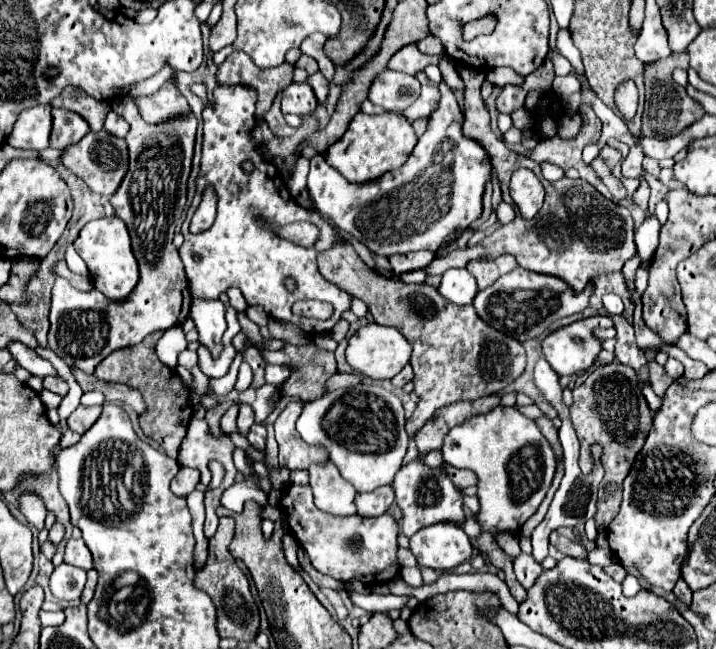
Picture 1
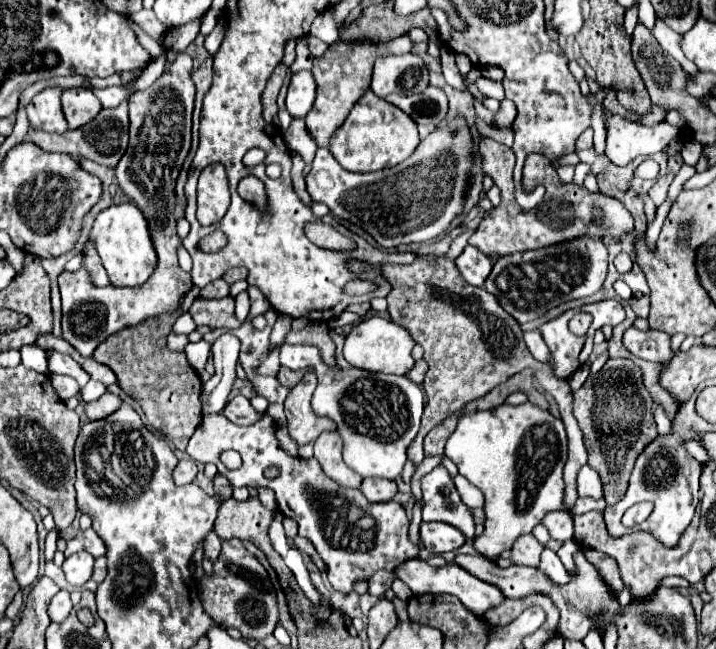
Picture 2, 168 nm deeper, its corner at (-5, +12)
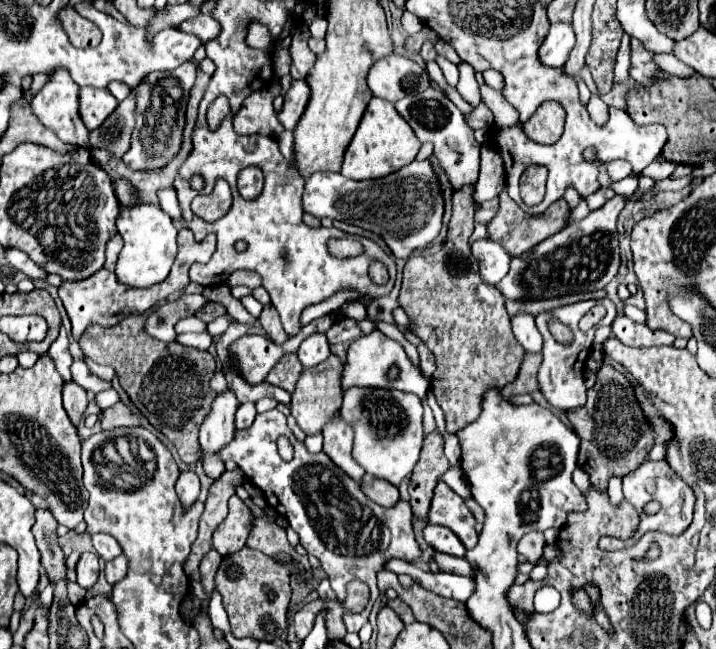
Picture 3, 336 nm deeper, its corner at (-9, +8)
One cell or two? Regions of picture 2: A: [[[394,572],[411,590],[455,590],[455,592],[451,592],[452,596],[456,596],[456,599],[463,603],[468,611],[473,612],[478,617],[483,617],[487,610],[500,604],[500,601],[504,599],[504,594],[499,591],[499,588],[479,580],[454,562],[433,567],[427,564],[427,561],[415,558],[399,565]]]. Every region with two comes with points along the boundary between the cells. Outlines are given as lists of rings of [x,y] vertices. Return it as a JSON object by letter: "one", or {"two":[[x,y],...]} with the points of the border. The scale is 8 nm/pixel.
{"A":"one"}

